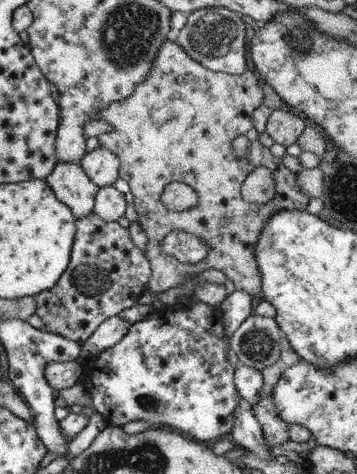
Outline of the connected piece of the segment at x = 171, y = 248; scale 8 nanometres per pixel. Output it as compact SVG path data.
M171 231L164 238L160 249L164 249L177 261L187 264L201 262L209 252L209 248L203 244L203 240L199 240L195 234L175 231Z

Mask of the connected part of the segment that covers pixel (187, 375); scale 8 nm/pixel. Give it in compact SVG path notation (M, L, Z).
M191 298L184 304L154 310L140 321L130 324L125 336L117 344L103 350L96 358L93 358L93 362L89 360L89 371L86 370L86 372L89 373L89 382L91 382L91 390L89 390L91 406L96 412L99 412L107 425L116 426L120 429L128 422L142 420L149 424L151 428L167 427L173 429L179 435L202 443L211 439L217 441L222 435L229 434L233 426L233 412L237 410L240 395L235 388L235 384L233 384L234 367L225 360L225 352L229 352L230 346L228 345L227 336L225 336L225 324L221 322L220 316L219 307L212 307L205 304L205 302L199 302L199 300Z

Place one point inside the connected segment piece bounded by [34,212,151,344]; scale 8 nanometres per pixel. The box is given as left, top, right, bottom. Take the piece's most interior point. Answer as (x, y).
(106, 273)

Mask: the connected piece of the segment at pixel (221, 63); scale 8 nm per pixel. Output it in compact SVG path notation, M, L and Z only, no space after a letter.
M225 7L201 8L187 15L187 20L179 29L174 43L203 68L238 75L246 70L244 37L245 25L237 13Z

